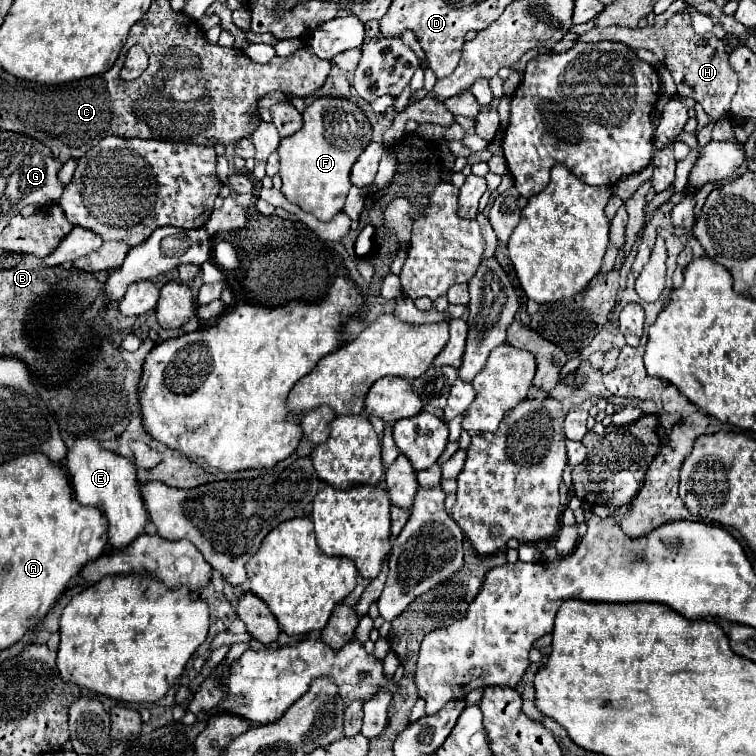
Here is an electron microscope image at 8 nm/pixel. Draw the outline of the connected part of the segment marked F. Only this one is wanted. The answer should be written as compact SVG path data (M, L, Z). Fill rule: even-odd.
M321 97L313 101L303 111L303 121L303 127L283 137L277 149L281 159L279 175L283 179L281 193L303 211L313 213L319 221L331 221L343 211L351 187L349 171L371 141L371 125L359 107L341 97Z

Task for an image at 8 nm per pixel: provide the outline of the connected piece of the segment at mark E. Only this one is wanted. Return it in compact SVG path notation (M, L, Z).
M81 437L69 449L67 469L71 475L75 499L81 505L91 505L91 507L97 507L105 513L107 523L109 523L109 529L107 529L109 549L125 549L131 541L135 541L139 535L145 533L145 525L149 523L149 515L143 507L135 467L129 459L125 459L117 453L105 451L91 437Z

